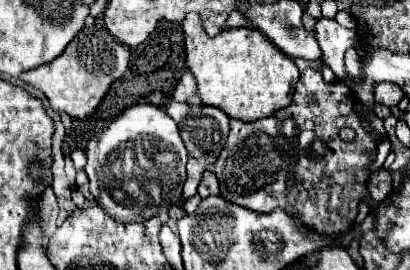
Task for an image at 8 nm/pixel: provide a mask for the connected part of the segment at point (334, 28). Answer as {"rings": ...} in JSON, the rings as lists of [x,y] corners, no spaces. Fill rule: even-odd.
{"rings":[[[321,17],[315,25],[315,37],[319,41],[319,47],[323,49],[323,61],[333,69],[337,79],[341,79],[345,75],[343,55],[349,47],[357,47],[357,33],[341,27],[335,19]]]}

